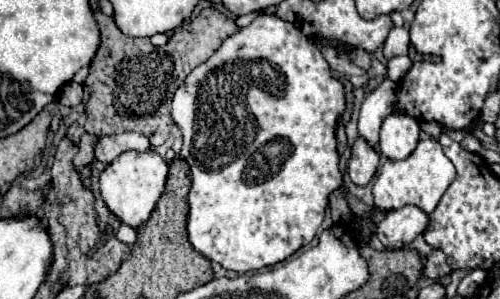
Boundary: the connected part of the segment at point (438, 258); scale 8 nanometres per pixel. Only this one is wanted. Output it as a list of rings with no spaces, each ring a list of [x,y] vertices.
[[[433,250],[433,252],[427,256],[425,266],[423,266],[423,274],[425,274],[427,278],[431,278],[431,280],[437,280],[437,278],[441,278],[441,276],[451,274],[451,268],[449,268],[449,264],[447,264],[447,260],[445,260],[445,254],[443,254],[441,250]]]

